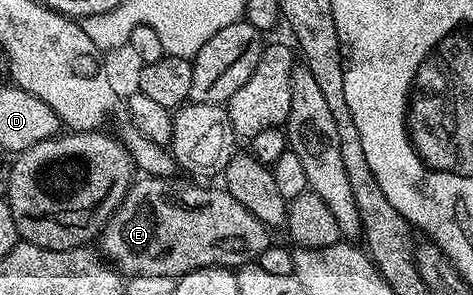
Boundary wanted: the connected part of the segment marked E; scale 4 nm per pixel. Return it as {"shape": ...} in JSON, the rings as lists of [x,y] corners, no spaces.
{"shape":[[[144,176],[123,197],[123,203],[108,219],[101,235],[102,256],[126,276],[167,275],[174,279],[193,270],[238,268],[254,262],[272,244],[270,230],[223,187],[195,186],[191,204],[187,194],[179,191],[168,178]]]}

